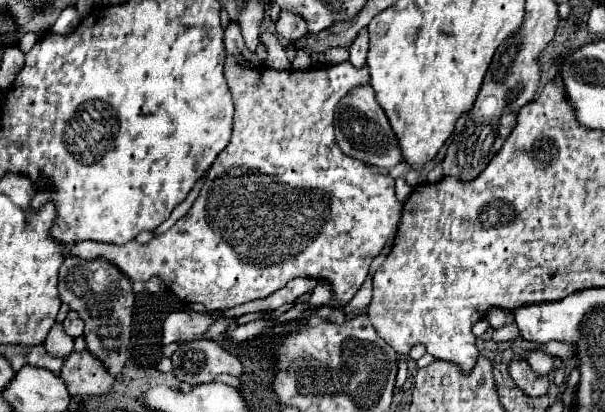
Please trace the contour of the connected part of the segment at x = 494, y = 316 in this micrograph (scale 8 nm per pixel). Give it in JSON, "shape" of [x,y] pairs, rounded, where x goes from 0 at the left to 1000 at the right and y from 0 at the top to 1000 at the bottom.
{"shape":[[[815,750],[815,755],[808,755],[808,765],[802,765],[802,774],[805,774],[812,799],[825,799],[825,794],[831,794],[838,784],[848,784],[848,760],[845,755]]]}

